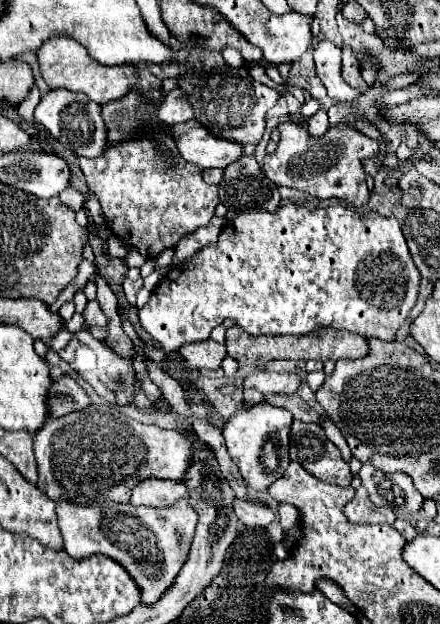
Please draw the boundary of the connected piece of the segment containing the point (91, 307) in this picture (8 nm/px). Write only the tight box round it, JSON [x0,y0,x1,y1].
[83,300,107,340]

